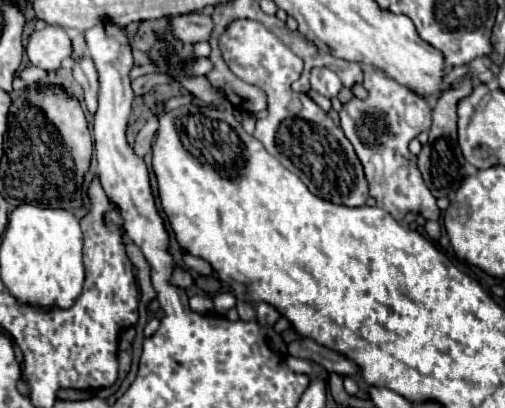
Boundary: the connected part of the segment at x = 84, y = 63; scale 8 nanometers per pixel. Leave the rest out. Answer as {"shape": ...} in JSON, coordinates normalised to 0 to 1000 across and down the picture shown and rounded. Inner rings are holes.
{"shape":[[[160,135],[156,145],[145,150],[145,189],[149,189],[152,203],[160,203],[160,213],[168,223],[172,267],[180,277],[188,277],[192,272],[192,218],[196,218],[196,203],[192,203],[188,159],[184,159],[176,135]]]}

